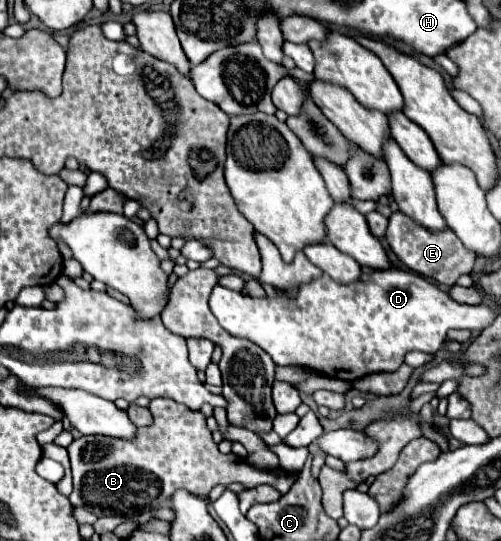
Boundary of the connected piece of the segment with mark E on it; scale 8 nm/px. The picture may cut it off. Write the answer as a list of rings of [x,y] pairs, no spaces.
[[[395,212],[389,218],[385,240],[393,250],[393,254],[407,268],[411,268],[413,272],[419,272],[421,276],[429,276],[445,286],[453,286],[461,274],[471,274],[475,264],[475,254],[471,254],[471,250],[465,250],[465,246],[459,242],[459,238],[455,238],[455,234],[451,234],[451,230],[445,228],[443,232],[431,232],[419,226],[417,222],[411,222],[411,218],[399,212]]]

